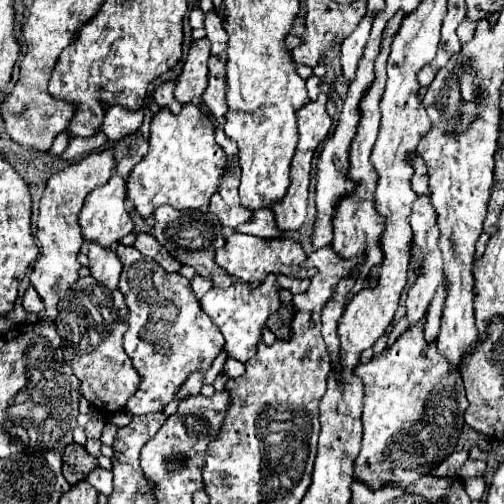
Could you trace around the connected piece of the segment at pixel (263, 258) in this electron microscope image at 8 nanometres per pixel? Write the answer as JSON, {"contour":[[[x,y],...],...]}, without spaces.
{"contour":[[[231,234],[227,236],[227,244],[215,250],[215,262],[233,278],[241,282],[249,282],[249,286],[257,286],[265,278],[265,274],[285,274],[297,278],[301,272],[301,264],[305,262],[305,252],[301,244],[291,238],[255,238],[247,234]]]}

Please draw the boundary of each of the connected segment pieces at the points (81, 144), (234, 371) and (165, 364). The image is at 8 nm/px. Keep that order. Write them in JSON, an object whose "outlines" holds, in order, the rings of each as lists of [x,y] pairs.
{"outlines":[[[[97,132],[97,134],[91,136],[91,138],[73,138],[73,140],[69,140],[69,146],[67,146],[65,152],[61,154],[61,158],[73,160],[73,158],[85,154],[85,152],[91,152],[91,150],[103,146],[105,142],[107,142],[107,138],[103,138],[101,132]]],[[[228,358],[224,364],[223,371],[227,376],[235,379],[244,374],[245,366],[233,358]]],[[[125,268],[119,280],[119,290],[129,308],[129,328],[123,336],[123,350],[131,358],[133,368],[141,374],[139,390],[129,398],[127,408],[133,414],[161,412],[175,398],[179,386],[189,374],[207,370],[223,348],[223,334],[213,320],[201,310],[193,290],[163,290],[177,284],[177,274],[145,274],[135,276],[135,270]]]]}

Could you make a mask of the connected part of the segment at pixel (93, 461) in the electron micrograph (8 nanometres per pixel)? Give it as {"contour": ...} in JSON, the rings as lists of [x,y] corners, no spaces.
{"contour":[[[73,442],[63,450],[63,474],[69,484],[85,480],[93,468],[97,468],[97,458],[87,454],[83,446]]]}

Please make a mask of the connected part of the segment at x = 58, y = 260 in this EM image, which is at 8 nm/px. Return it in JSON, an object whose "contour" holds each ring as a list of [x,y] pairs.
{"contour":[[[113,150],[95,152],[79,160],[77,164],[67,166],[57,176],[51,176],[47,182],[45,194],[39,202],[39,218],[37,218],[37,232],[35,232],[37,242],[39,242],[39,258],[35,260],[33,272],[29,276],[33,288],[37,290],[39,298],[45,304],[45,312],[37,314],[39,322],[57,318],[57,302],[67,294],[67,290],[79,278],[81,264],[77,262],[77,254],[83,244],[83,238],[81,238],[81,230],[77,224],[77,214],[87,194],[91,194],[97,186],[109,182],[113,166],[115,166]]]}

